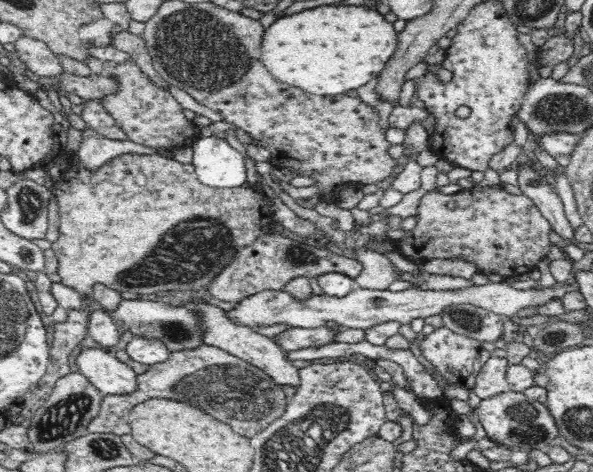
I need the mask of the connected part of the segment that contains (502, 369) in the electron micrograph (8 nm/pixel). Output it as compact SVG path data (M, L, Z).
M491 356L476 375L475 394L481 399L485 399L501 392L510 391L510 383L506 380L508 367L506 357Z

